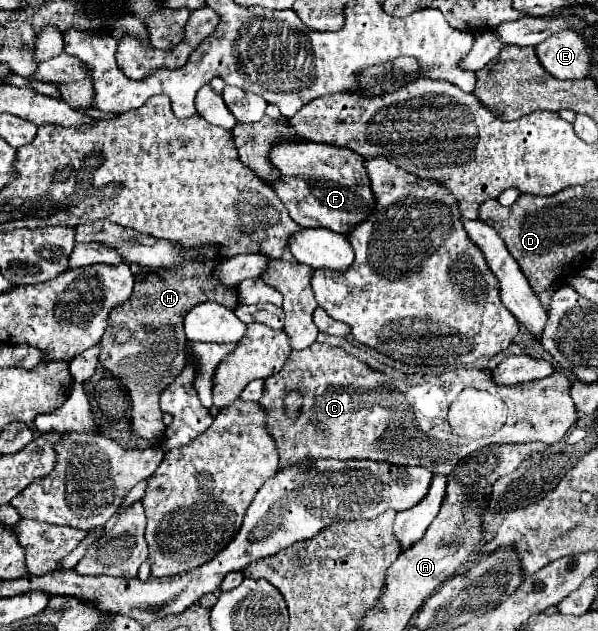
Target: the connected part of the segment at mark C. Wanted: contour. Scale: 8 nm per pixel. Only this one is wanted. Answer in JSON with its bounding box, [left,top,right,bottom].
[258,344,580,474]

